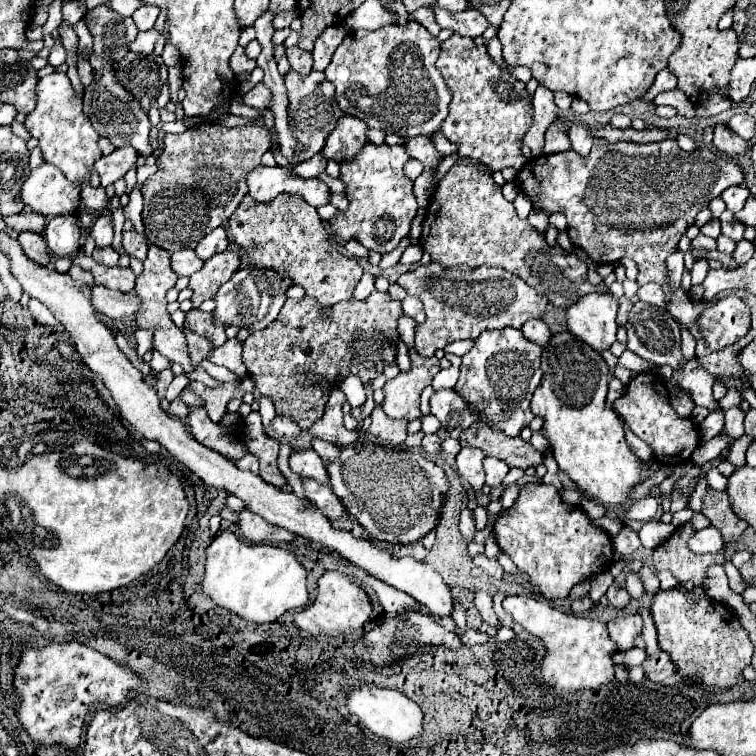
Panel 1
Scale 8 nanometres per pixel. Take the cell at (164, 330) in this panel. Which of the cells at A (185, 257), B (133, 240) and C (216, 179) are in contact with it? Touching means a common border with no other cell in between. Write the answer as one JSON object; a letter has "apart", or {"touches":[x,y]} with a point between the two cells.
{"A":{"touches":[171,267]},"B":{"touches":[147,252]},"C":{"touches":[161,248]}}

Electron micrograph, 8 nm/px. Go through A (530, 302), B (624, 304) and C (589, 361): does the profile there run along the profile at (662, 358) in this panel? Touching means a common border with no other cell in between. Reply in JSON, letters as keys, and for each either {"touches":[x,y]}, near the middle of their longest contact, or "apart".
{"A":"apart","B":{"touches":[628,314]},"C":"apart"}

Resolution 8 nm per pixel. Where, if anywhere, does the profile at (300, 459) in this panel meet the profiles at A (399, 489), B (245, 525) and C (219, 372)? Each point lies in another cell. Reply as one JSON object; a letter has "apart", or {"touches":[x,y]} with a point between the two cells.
{"A":{"touches":[326,471]},"B":"apart","C":"apart"}

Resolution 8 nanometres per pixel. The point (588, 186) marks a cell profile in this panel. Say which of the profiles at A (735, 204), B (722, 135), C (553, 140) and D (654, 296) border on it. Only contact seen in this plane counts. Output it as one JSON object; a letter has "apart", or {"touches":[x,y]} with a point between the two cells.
{"A":{"touches":[729,187]},"B":{"touches":[722,154]},"C":{"touches":[558,152]},"D":{"touches":[654,283]}}

